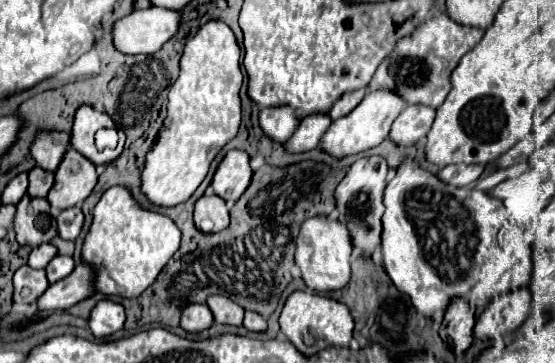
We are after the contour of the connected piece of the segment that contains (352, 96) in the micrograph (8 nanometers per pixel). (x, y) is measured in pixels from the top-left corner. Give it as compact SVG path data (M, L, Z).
M358 89L358 91L352 91L352 93L348 93L348 95L342 95L342 97L334 103L334 107L330 109L330 119L336 121L336 119L348 115L348 113L360 103L360 99L364 97L364 93L366 93L364 89Z

